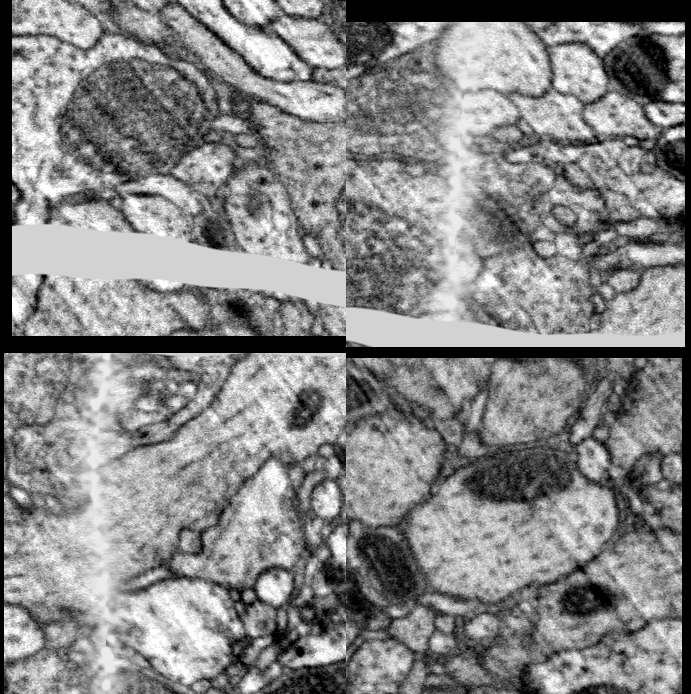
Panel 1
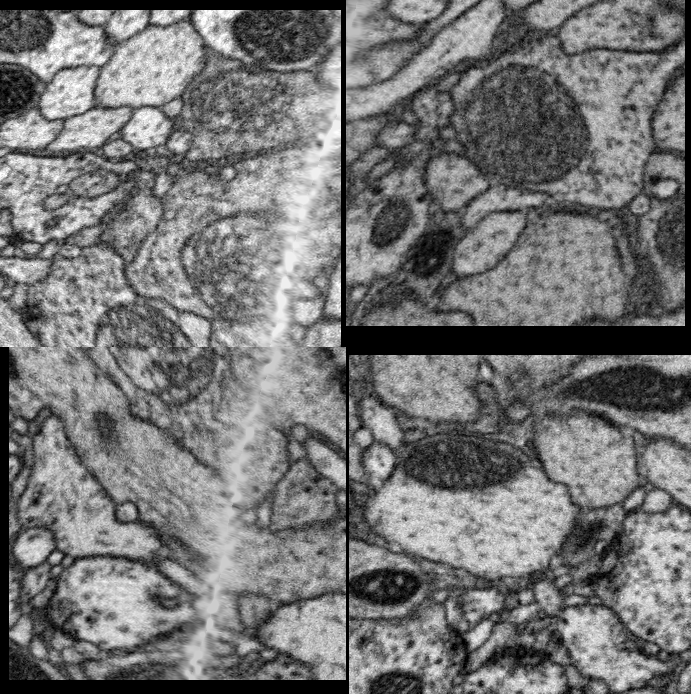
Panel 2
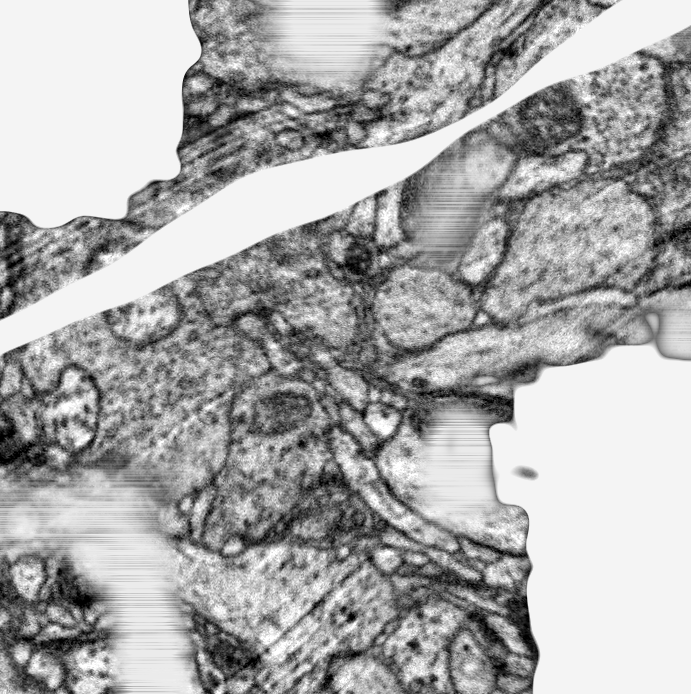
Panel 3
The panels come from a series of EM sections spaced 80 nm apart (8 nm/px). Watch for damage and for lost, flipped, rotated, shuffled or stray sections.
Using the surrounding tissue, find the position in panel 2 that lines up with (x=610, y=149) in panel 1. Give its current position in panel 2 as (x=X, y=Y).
(x=16, y=166)

